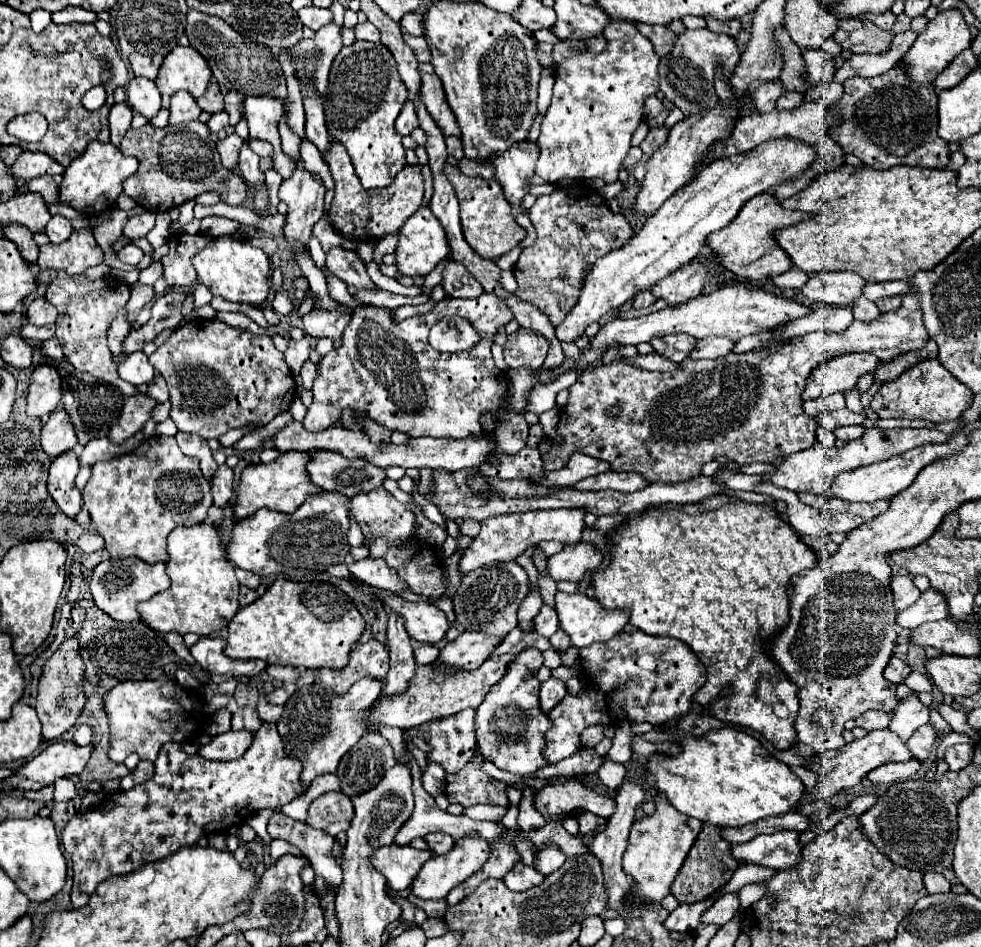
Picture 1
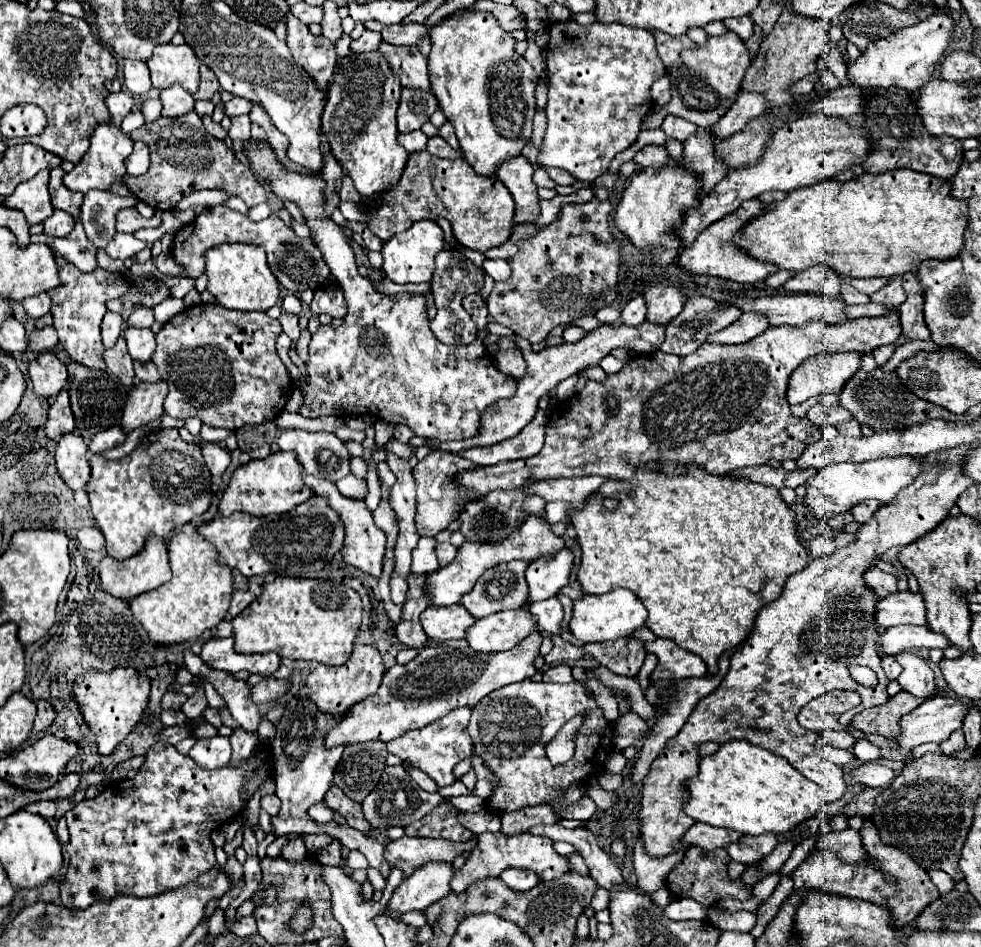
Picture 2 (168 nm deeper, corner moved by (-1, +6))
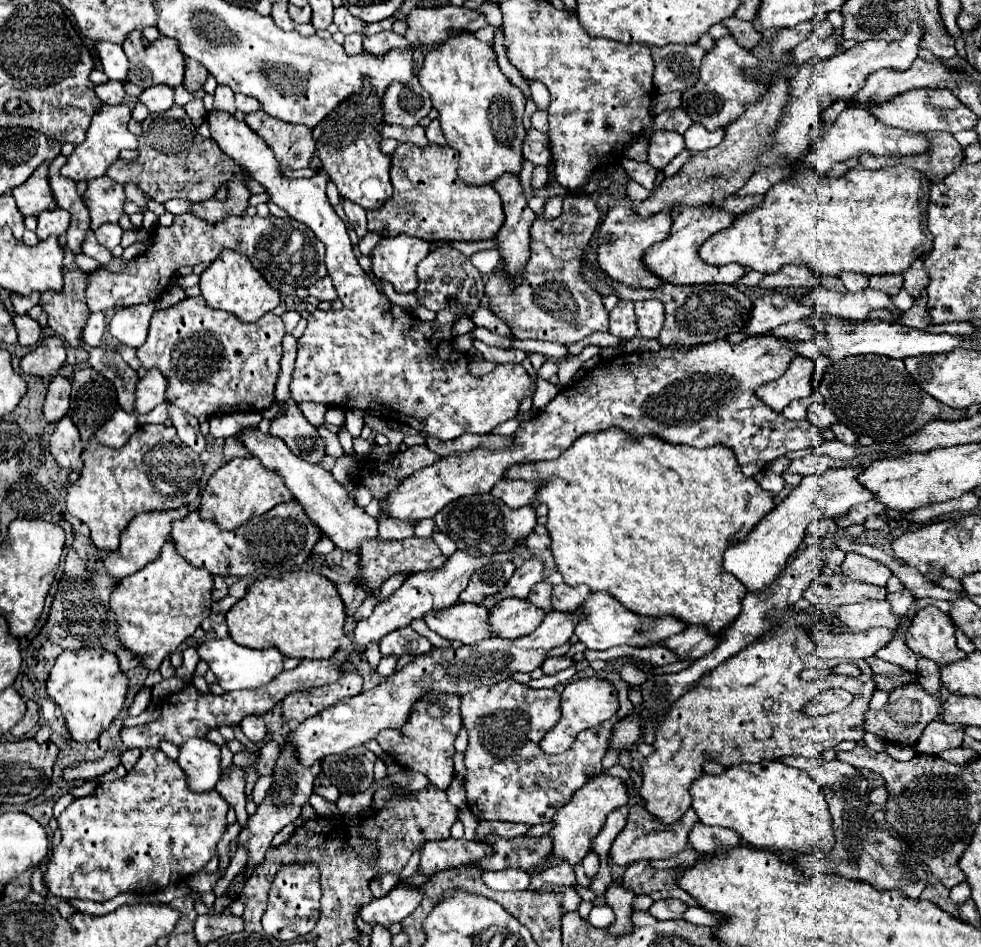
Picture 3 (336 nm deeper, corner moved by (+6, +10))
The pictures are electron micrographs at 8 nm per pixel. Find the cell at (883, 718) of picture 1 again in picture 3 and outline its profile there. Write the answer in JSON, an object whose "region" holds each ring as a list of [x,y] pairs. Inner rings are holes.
{"region":[[[906,684],[906,686],[900,686],[900,688],[890,692],[888,702],[882,710],[878,710],[878,712],[868,710],[866,712],[864,730],[880,736],[886,742],[896,742],[902,746],[914,746],[920,740],[926,724],[938,718],[938,706],[940,706],[940,700],[928,696],[920,684]]]}

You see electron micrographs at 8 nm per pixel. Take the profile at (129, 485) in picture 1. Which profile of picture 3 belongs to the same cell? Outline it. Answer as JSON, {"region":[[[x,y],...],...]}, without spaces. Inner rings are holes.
{"region":[[[146,424],[140,426],[124,444],[122,448],[114,450],[98,440],[90,440],[88,448],[82,452],[82,472],[76,482],[66,488],[66,510],[78,518],[80,522],[88,524],[90,538],[96,548],[100,550],[116,550],[120,544],[120,534],[128,526],[128,522],[140,512],[154,512],[154,510],[174,510],[184,504],[190,504],[200,494],[200,476],[202,476],[202,460],[192,448],[182,444],[176,434],[176,428],[168,428],[164,424]]]}

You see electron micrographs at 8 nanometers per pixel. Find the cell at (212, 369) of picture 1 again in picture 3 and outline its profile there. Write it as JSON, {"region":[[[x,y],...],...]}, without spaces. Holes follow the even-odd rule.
{"region":[[[196,296],[196,298],[186,298],[170,308],[164,308],[164,310],[156,310],[152,320],[150,320],[150,332],[148,332],[148,338],[144,342],[144,346],[140,346],[136,350],[136,356],[138,360],[142,362],[144,368],[158,368],[166,380],[168,380],[168,400],[176,406],[180,406],[184,412],[200,418],[200,416],[214,416],[214,414],[230,414],[230,412],[262,412],[266,410],[272,402],[274,402],[274,384],[276,384],[276,378],[278,378],[278,370],[280,370],[280,356],[282,356],[282,338],[284,338],[286,330],[284,330],[284,324],[280,320],[280,316],[276,314],[264,314],[258,322],[252,322],[252,324],[244,324],[240,320],[236,320],[236,316],[230,316],[228,312],[224,310],[212,310],[204,304],[204,298],[202,296]]]}

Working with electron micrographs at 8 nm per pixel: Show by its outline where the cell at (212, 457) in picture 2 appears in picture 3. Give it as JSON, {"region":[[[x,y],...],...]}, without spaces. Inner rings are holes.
{"region":[[[170,404],[168,418],[172,420],[172,426],[178,430],[178,438],[184,444],[188,444],[198,454],[202,454],[206,450],[206,438],[200,434],[198,420],[194,416],[188,416],[182,408],[176,408],[174,404]]]}

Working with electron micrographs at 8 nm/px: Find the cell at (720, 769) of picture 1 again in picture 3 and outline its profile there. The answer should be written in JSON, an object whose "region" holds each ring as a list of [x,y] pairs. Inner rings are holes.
{"region":[[[778,760],[738,764],[720,776],[702,774],[690,788],[692,808],[702,824],[734,830],[754,848],[778,852],[830,852],[834,846],[832,816],[822,788],[802,770]]]}

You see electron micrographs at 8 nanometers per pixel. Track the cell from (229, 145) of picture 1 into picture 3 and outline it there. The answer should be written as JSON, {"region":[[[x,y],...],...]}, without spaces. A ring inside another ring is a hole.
{"region":[[[192,100],[192,102],[188,102],[186,106],[184,106],[184,110],[186,110],[186,114],[188,114],[188,118],[192,120],[192,124],[198,128],[204,120],[206,120],[206,110],[204,110],[204,106],[202,106],[202,100]]]}

